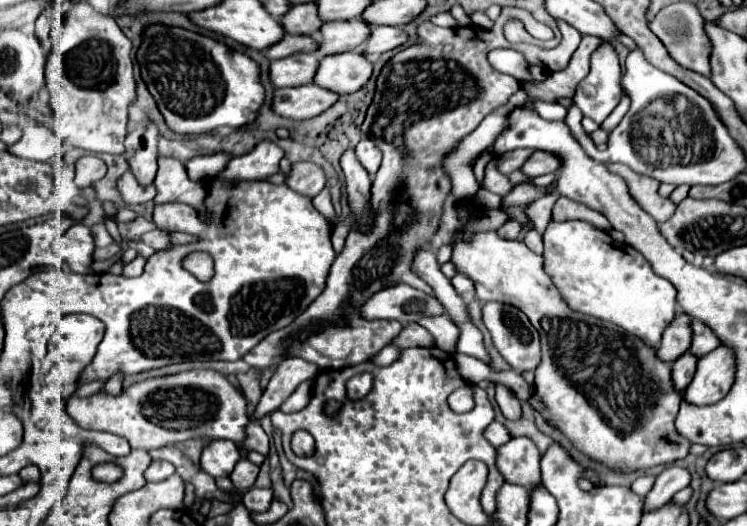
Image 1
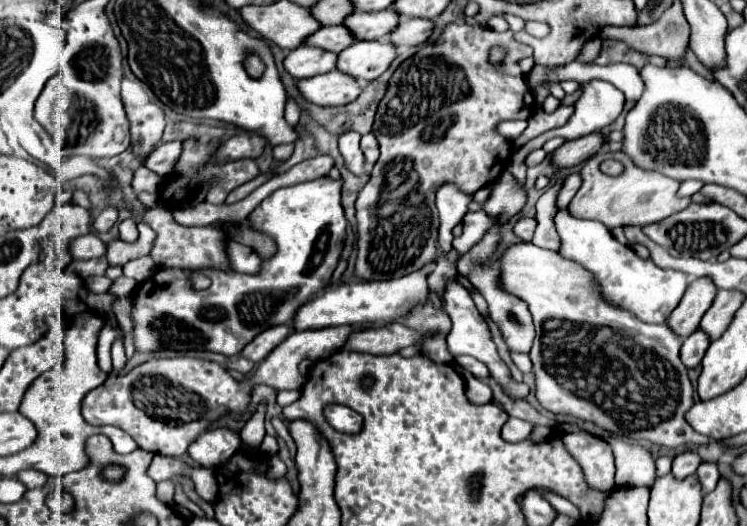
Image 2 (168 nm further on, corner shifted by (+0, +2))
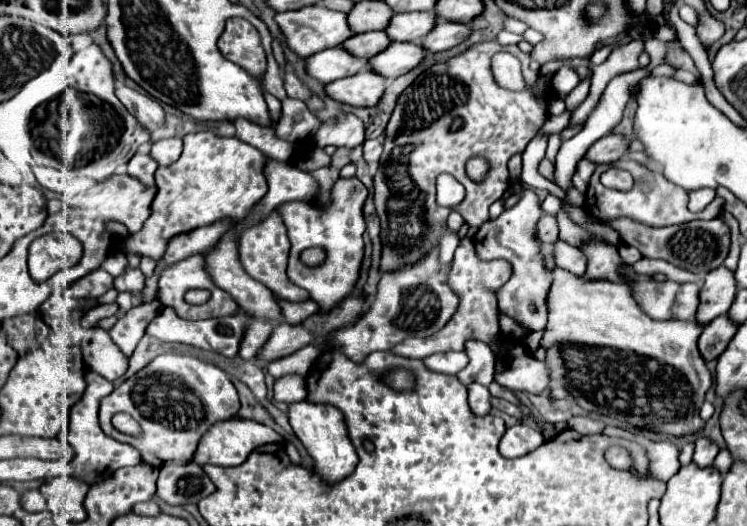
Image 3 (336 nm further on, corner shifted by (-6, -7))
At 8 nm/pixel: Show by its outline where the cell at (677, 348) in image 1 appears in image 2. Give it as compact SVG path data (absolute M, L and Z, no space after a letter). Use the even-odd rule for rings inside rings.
M708 276L696 278L686 288L684 298L676 306L676 310L668 318L668 326L682 338L690 336L692 330L698 328L704 312L712 306L712 300L716 298L716 284L708 280Z

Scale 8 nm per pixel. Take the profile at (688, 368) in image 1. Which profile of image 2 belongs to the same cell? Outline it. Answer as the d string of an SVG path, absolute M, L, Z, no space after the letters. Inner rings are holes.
M702 328L694 330L682 344L682 350L680 350L680 356L682 356L682 362L688 366L688 368L696 368L702 358L704 358L704 352L706 348L710 346L710 338L708 334L704 334Z

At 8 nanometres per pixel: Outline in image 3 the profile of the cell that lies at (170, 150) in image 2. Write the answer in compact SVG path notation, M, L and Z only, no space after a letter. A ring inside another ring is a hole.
M162 139L152 145L150 155L158 161L160 167L168 167L182 155L182 139Z

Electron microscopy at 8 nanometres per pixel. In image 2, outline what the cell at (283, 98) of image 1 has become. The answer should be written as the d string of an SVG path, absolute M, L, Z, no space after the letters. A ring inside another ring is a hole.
M340 70L298 80L298 88L308 102L318 106L342 106L356 100L356 96L362 92L362 86L356 82L356 78Z

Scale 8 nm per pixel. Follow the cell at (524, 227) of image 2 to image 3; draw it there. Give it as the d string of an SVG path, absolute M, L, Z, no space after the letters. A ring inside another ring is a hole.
M544 215L540 221L538 221L538 227L536 227L536 235L540 241L544 243L554 243L556 237L558 237L558 223L556 223L556 215Z

